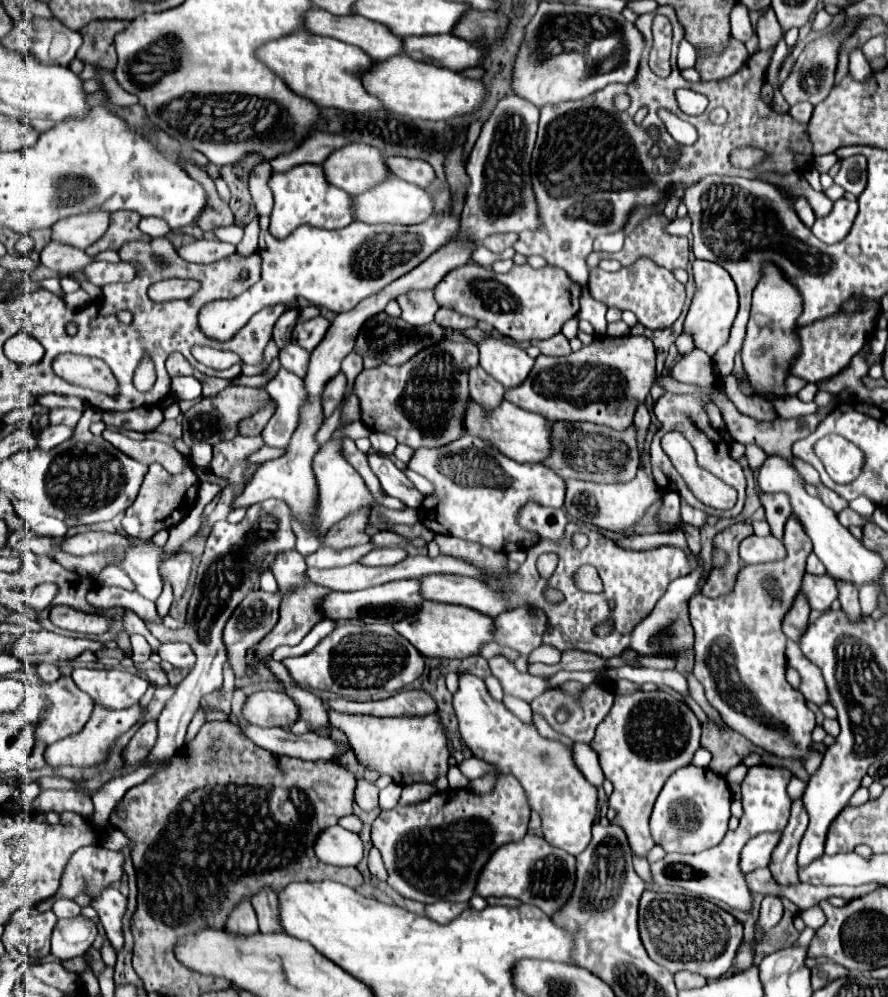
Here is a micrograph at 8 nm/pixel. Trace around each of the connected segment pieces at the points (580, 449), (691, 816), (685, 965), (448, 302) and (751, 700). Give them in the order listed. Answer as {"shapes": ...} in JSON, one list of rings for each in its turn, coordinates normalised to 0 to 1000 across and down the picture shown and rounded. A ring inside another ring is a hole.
{"shapes":[[[[636,421],[620,423],[620,455],[611,461],[611,467],[620,469],[632,479],[648,479],[675,485],[711,483],[717,475],[717,465],[720,465],[720,447],[715,425],[697,433],[677,425],[636,423]]],[[[771,768],[762,774],[758,774],[740,800],[733,822],[731,822],[733,839],[735,839],[738,847],[742,847],[749,855],[771,855],[771,857],[792,855],[792,853],[805,849],[807,845],[814,843],[814,839],[819,835],[819,822],[823,820],[823,814],[821,814],[823,802],[825,802],[823,792],[821,792],[816,780],[801,774],[798,770],[792,772],[785,768]],[[774,802],[778,802],[787,814],[783,814],[778,810],[778,804],[774,804]],[[756,820],[765,830],[760,830],[760,826],[756,826]],[[769,830],[774,830],[774,832],[780,830],[780,832],[769,835]]],[[[726,893],[720,907],[720,937],[731,961],[753,975],[778,973],[796,983],[816,979],[837,943],[837,927],[803,905],[783,899]]],[[[524,265],[508,271],[488,293],[497,307],[506,307],[535,321],[546,321],[562,335],[582,343],[596,343],[600,339],[620,339],[632,333],[632,327],[652,313],[654,289],[648,289],[634,271],[620,267],[598,269],[596,265],[589,265],[578,267],[571,275],[560,275],[553,269],[544,269],[539,265]]],[[[891,518],[884,526],[884,550],[886,560],[880,564],[848,566],[837,568],[830,576],[828,588],[821,596],[796,600],[792,596],[783,596],[776,604],[776,622],[783,632],[783,680],[792,686],[794,698],[798,706],[812,716],[814,724],[843,740],[850,748],[870,754],[875,758],[898,758],[907,762],[907,770],[911,776],[925,766],[925,756],[913,752],[913,732],[918,730],[918,716],[911,712],[909,702],[895,690],[891,690],[884,682],[884,650],[886,640],[880,632],[884,616],[891,612],[893,602],[902,590],[902,582],[907,576],[907,562],[913,556],[913,542],[904,534],[902,526]]]]}

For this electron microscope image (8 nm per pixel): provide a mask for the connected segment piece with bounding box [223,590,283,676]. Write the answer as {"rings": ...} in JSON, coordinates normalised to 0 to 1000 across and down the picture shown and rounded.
{"rings":[[[285,592],[276,598],[276,602],[269,606],[269,610],[265,610],[262,618],[258,620],[256,628],[253,628],[253,634],[251,634],[251,642],[253,642],[253,648],[256,648],[256,656],[258,656],[258,664],[265,672],[265,678],[274,678],[276,676],[276,654],[285,648],[292,646],[292,642],[296,638],[301,638],[307,628],[312,626],[314,622],[314,608],[316,608],[316,602],[319,602],[319,594],[312,592],[312,594],[298,594],[298,592]]]}

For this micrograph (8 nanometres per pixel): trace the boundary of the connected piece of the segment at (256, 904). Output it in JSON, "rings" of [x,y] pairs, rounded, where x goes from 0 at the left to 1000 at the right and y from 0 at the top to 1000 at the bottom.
{"rings":[[[294,891],[285,901],[283,907],[292,921],[292,933],[294,935],[314,935],[314,915],[312,915],[312,895],[305,891]]]}

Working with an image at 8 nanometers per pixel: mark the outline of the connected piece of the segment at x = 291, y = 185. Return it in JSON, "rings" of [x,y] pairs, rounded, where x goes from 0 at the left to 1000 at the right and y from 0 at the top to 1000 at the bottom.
{"rings":[[[337,164],[323,173],[307,173],[303,179],[303,189],[310,199],[303,233],[314,241],[325,237],[334,227],[341,227],[341,225],[366,229],[366,231],[377,231],[377,229],[389,229],[398,223],[395,197],[373,187],[366,181],[361,166],[357,164]]]}

